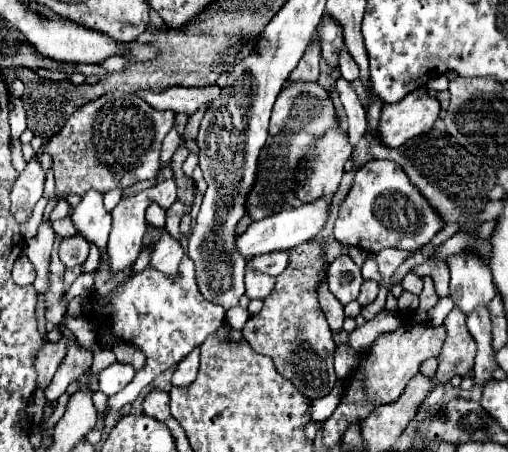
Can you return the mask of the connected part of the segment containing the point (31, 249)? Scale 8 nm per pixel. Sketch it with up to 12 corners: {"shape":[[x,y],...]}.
{"shape":[[42,219],[24,251],[36,269],[32,285],[48,289],[48,265],[54,245],[52,223]]}

